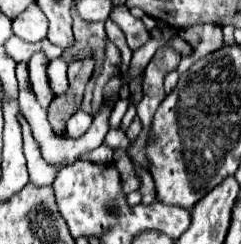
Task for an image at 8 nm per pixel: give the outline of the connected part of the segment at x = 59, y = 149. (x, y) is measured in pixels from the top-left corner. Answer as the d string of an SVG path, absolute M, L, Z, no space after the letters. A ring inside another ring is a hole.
M21 61L17 64L16 67L16 75L17 79L19 79L19 105L21 105L21 111L25 113L25 119L29 121L29 125L31 125L31 131L33 131L33 137L35 137L35 141L39 143L39 149L41 149L41 155L43 155L43 159L49 163L49 165L53 165L53 167L69 167L71 163L75 163L75 161L79 161L81 159L81 155L85 155L85 153L89 153L89 151L93 151L93 149L97 149L101 143L103 143L103 137L107 135L107 119L109 119L109 115L111 115L111 111L107 109L107 107L103 107L99 113L97 113L97 117L93 119L93 125L89 127L89 131L83 135L83 137L79 137L79 139L69 139L69 137L61 137L61 135L55 135L55 131L51 129L51 125L49 125L49 119L47 119L47 113L39 107L39 103L35 101L35 94L29 88L30 76L28 69L28 62Z

